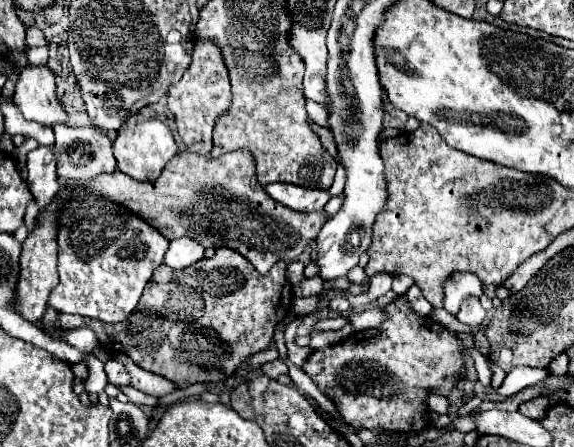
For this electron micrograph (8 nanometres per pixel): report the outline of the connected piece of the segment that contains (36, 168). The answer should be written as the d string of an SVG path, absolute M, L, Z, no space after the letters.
M37 147L27 155L27 185L39 205L39 211L45 211L51 199L61 189L55 173L55 157L51 147Z

